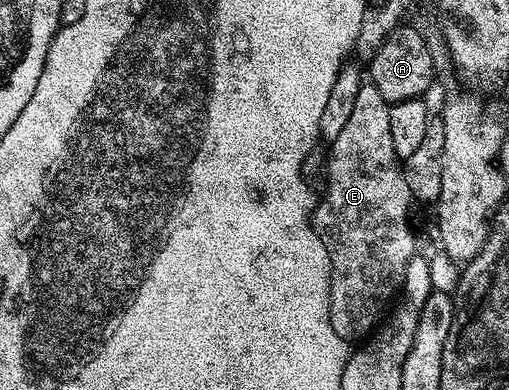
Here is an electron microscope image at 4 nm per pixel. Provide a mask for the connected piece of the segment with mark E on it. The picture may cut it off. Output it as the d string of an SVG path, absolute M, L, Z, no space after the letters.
M371 83L361 84L358 99L354 99L350 120L346 122L346 127L342 127L342 131L338 131L338 139L330 142L329 149L332 150L327 150L326 153L328 190L325 191L321 201L319 198L312 214L316 234L320 236L330 255L332 268L328 303L330 323L345 343L353 343L352 341L356 340L359 342L377 328L378 322L386 313L383 305L395 293L397 296L401 292L406 267L417 252L416 237L408 226L408 201L410 202L408 184L404 178L401 162L394 151L394 143L390 139L389 108L389 102L382 99L378 87L374 87Z

